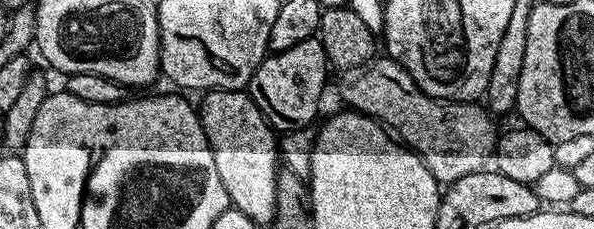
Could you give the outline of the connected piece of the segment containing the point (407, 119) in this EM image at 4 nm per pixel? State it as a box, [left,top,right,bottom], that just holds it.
[343,55,497,183]

